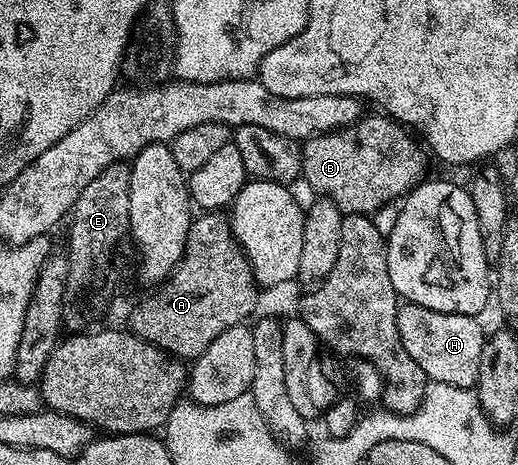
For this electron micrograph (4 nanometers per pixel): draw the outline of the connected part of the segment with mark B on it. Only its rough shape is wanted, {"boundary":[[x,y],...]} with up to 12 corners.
{"boundary":[[385,113],[307,138],[304,182],[373,215],[427,177],[428,154]]}

